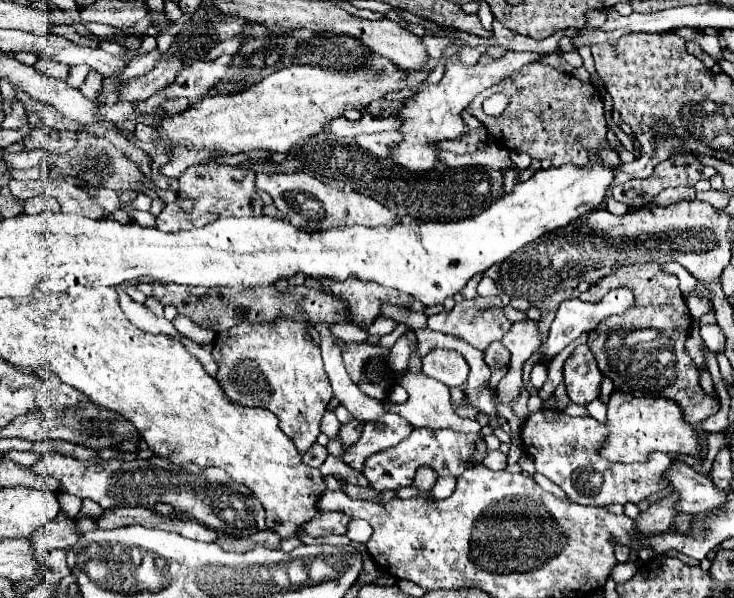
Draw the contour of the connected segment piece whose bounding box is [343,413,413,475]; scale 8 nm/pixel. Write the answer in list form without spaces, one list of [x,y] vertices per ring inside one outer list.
[[[385,413],[377,421],[371,421],[365,425],[361,439],[345,451],[343,463],[349,465],[359,475],[363,475],[363,463],[369,455],[385,451],[389,447],[395,447],[411,431],[413,431],[413,427],[403,417]]]

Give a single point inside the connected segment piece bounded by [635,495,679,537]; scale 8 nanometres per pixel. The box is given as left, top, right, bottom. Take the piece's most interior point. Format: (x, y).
(660, 515)

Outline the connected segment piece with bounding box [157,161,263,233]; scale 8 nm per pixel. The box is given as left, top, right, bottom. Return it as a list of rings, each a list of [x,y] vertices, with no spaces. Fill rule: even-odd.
[[[201,163],[189,167],[181,177],[179,177],[179,191],[187,193],[193,197],[195,207],[187,213],[179,207],[165,207],[157,215],[157,227],[161,231],[181,231],[181,229],[191,229],[191,227],[201,227],[207,225],[219,217],[251,217],[251,215],[261,215],[263,201],[255,191],[253,185],[255,173],[243,167],[229,167],[229,165],[219,165],[219,163]]]

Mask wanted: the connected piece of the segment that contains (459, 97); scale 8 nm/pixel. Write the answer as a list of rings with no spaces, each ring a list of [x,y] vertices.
[[[505,51],[501,59],[487,63],[487,65],[463,65],[463,63],[453,63],[447,65],[445,75],[439,83],[427,83],[423,81],[417,95],[405,99],[405,105],[401,109],[399,117],[399,133],[401,141],[391,143],[391,159],[399,167],[411,171],[411,173],[425,173],[437,167],[439,163],[439,149],[437,143],[449,141],[449,139],[461,139],[469,133],[469,127],[465,125],[461,113],[465,107],[473,101],[475,95],[481,91],[503,83],[505,79],[513,77],[521,67],[543,61],[547,53],[533,53],[533,51]]]

